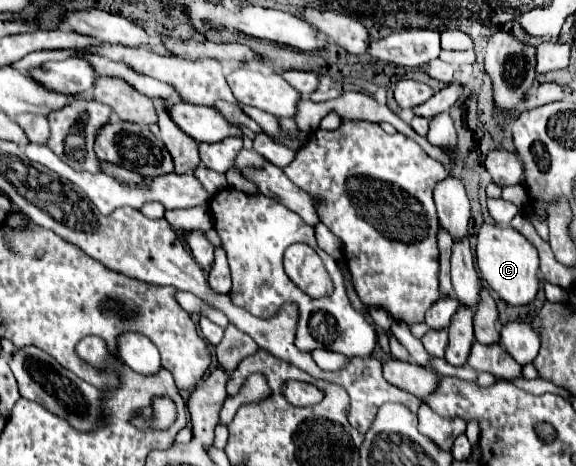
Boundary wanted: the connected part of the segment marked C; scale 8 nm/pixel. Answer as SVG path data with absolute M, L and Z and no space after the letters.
M483 223L477 235L477 267L481 279L507 303L507 305L527 305L537 297L539 291L539 257L535 247L513 227Z

